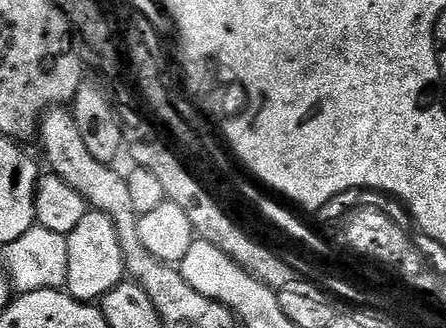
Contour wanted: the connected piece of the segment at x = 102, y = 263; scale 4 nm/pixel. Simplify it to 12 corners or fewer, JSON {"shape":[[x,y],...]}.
{"shape":[[89,210],[67,236],[64,290],[96,304],[126,278],[114,216]]}

